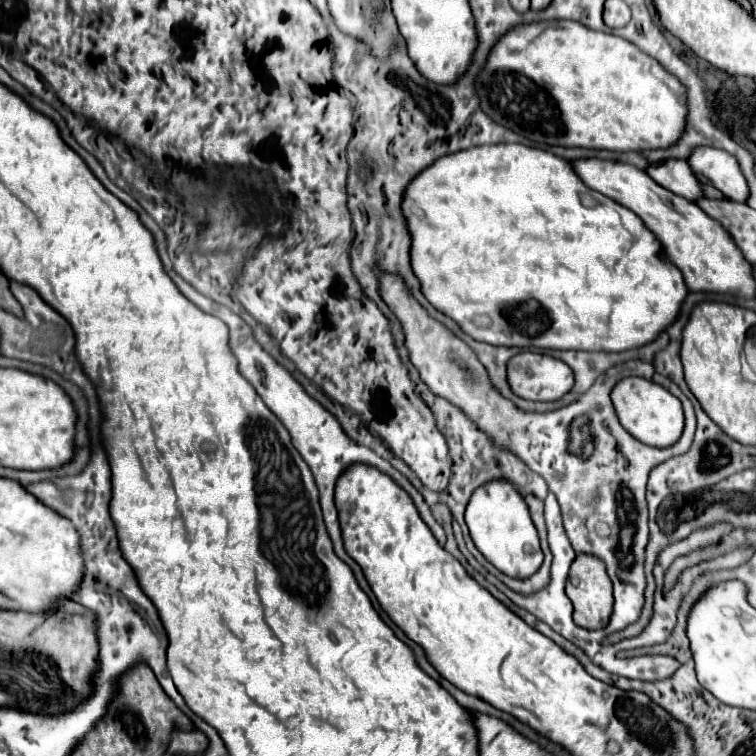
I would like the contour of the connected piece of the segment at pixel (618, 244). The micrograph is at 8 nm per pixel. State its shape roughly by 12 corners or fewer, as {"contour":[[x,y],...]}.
{"contour":[[482,145],[402,203],[476,341],[620,353],[688,297],[550,151]]}

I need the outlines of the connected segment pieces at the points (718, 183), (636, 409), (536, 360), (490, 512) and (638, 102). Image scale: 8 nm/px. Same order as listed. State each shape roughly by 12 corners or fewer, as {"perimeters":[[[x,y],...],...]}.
{"perimeters":[[[698,147],[688,163],[728,199],[746,203],[750,187],[734,155]],[[622,379],[612,401],[622,427],[650,447],[672,447],[684,409],[664,387]],[[524,351],[510,359],[518,397],[558,401],[574,385],[560,359]],[[484,483],[466,507],[476,549],[528,579],[544,555],[524,499]],[[574,21],[508,31],[476,87],[536,143],[628,153],[686,129],[676,75]]]}

